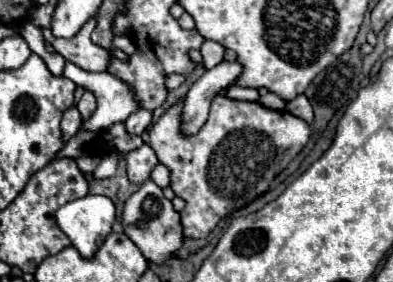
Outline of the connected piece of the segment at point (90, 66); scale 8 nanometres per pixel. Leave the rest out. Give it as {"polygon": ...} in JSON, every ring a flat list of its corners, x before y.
{"polygon":[[92,19,88,21,82,31,78,31,78,35,70,37,70,39,60,39,60,37,54,37,50,33,50,29,44,29,44,37,48,43,52,43,52,47,66,59,66,61,72,61,74,65,78,65,80,69,84,71,106,71,108,65,110,65,110,59,112,59,112,53,108,49,102,49,98,45,94,45,90,41,90,33,94,31,94,25,92,25]]}

